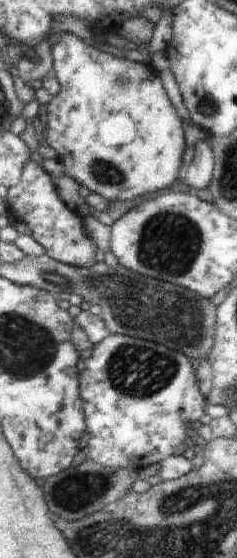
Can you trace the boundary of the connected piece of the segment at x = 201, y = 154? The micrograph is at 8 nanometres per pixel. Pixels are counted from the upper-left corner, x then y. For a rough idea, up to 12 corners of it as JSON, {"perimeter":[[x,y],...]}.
{"perimeter":[[199,140],[193,160],[182,174],[191,194],[213,181],[212,145]]}

